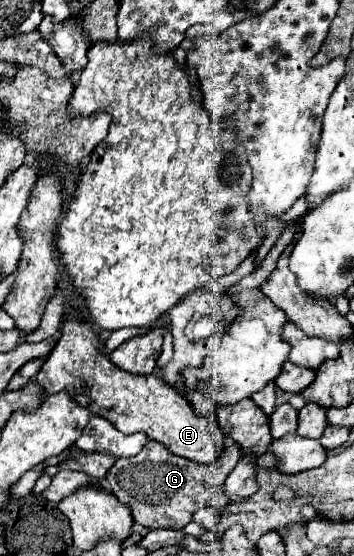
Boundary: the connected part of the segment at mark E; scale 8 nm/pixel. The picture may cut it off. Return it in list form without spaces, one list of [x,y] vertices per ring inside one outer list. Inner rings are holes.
[[[69,318],[63,322],[61,338],[43,362],[35,380],[47,396],[65,390],[71,400],[87,408],[91,414],[107,418],[119,432],[143,432],[149,440],[161,442],[169,452],[199,464],[215,464],[225,448],[225,434],[221,432],[215,416],[205,418],[195,414],[193,406],[177,390],[169,388],[155,374],[133,376],[119,370],[101,354],[101,342],[91,322]]]

